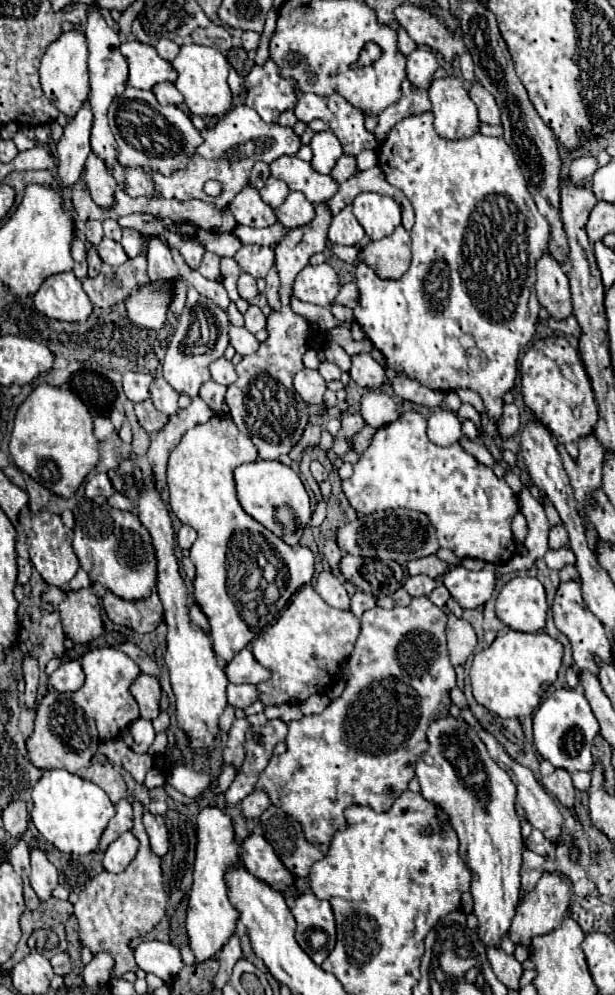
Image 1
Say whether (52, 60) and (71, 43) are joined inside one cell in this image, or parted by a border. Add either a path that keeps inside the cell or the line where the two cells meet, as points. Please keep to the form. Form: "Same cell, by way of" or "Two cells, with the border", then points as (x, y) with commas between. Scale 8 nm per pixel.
Same cell, by way of (63, 54)

